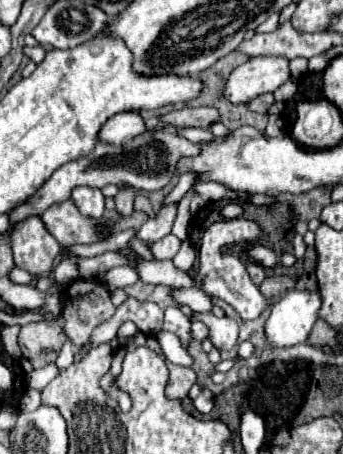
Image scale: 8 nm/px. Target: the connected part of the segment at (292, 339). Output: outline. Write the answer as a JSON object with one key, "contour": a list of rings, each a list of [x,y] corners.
{"contour":[[[289,289],[271,307],[271,315],[265,321],[265,337],[269,345],[277,349],[293,347],[305,343],[313,323],[317,321],[317,311],[321,307],[319,293],[309,293]]]}

